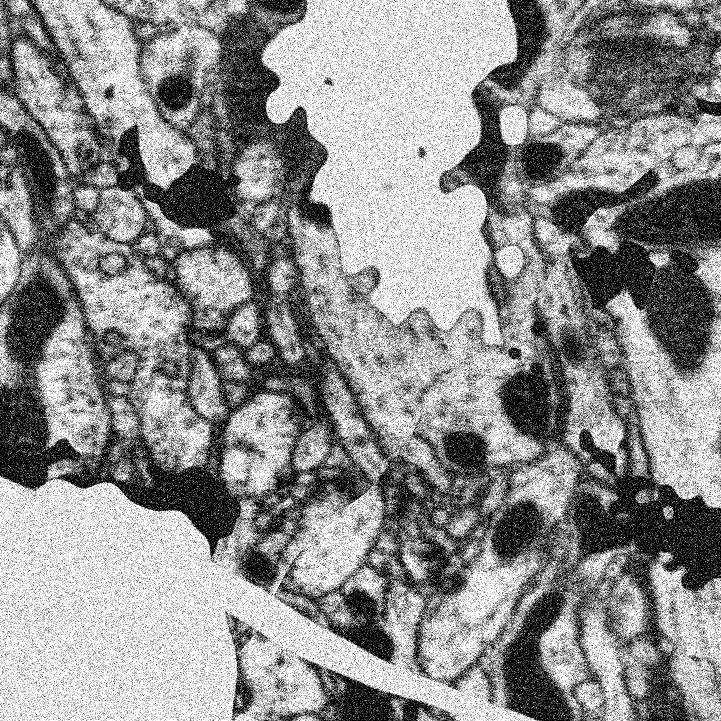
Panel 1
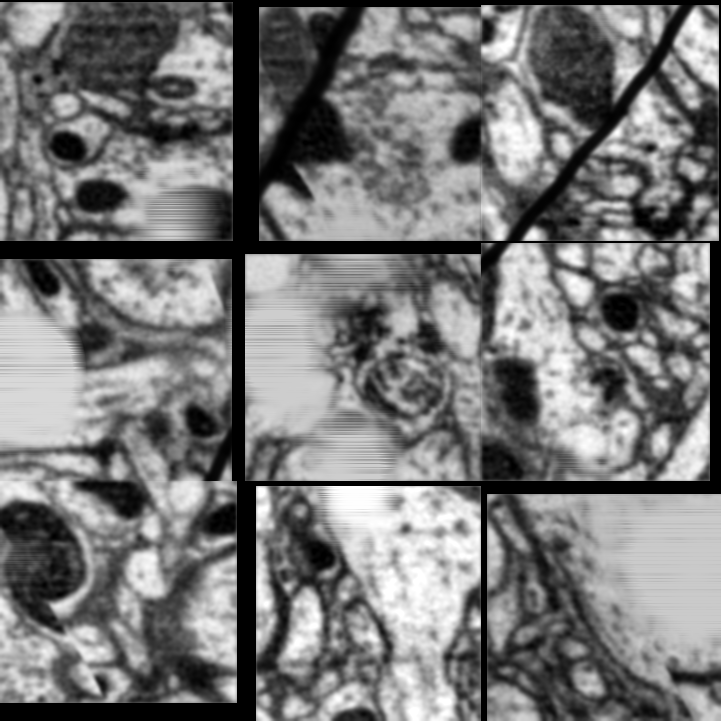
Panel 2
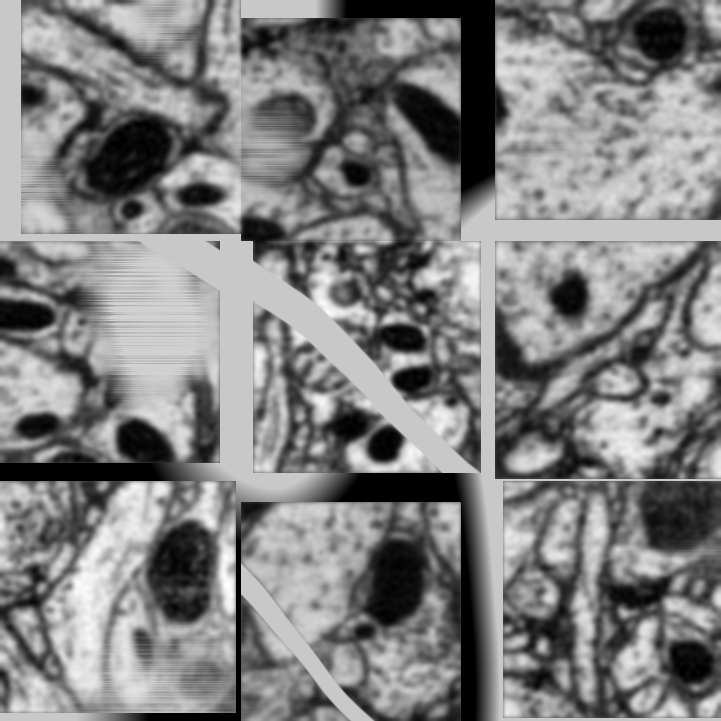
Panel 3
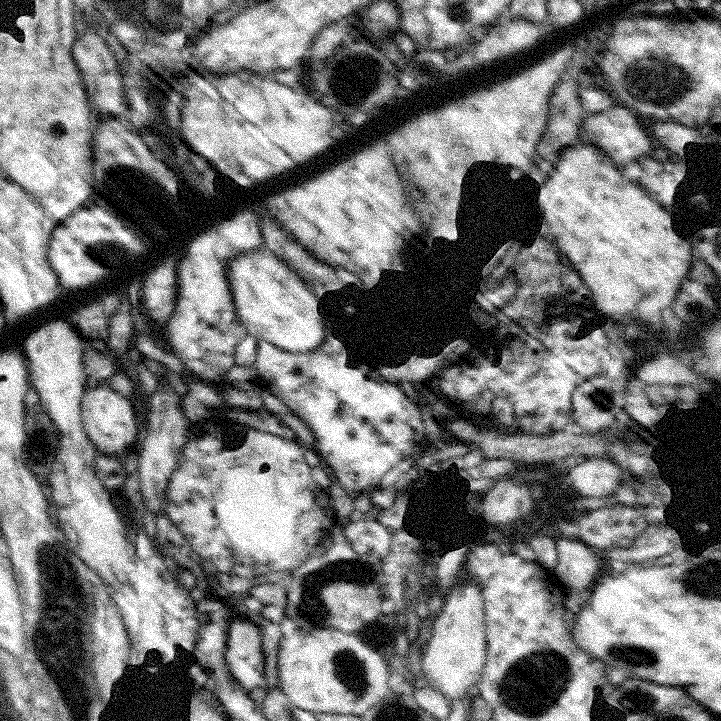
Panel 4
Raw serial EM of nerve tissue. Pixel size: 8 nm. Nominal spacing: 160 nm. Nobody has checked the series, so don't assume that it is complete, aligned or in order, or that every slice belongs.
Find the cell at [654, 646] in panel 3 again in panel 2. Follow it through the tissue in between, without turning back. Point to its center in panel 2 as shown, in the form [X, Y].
[614, 249]

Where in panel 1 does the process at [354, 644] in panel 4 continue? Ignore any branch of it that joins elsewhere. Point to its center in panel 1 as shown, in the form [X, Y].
[282, 684]

